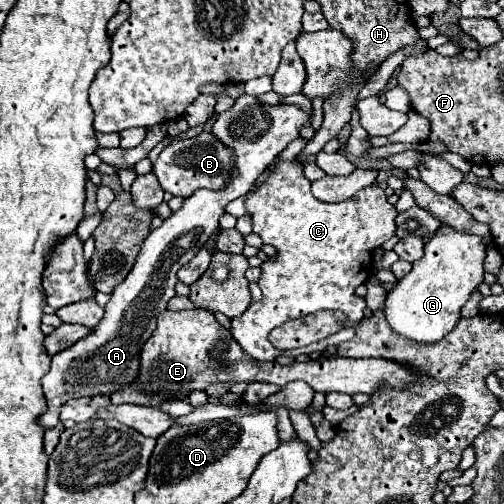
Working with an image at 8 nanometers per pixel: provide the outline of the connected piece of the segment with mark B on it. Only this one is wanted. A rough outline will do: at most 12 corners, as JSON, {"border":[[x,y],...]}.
{"border":[[207,131],[173,141],[153,163],[167,193],[221,189],[233,151]]}

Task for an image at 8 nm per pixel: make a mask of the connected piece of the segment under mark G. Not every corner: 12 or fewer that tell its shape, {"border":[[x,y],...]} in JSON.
{"border":[[449,225],[387,293],[393,331],[441,341],[483,283],[485,245]]}

